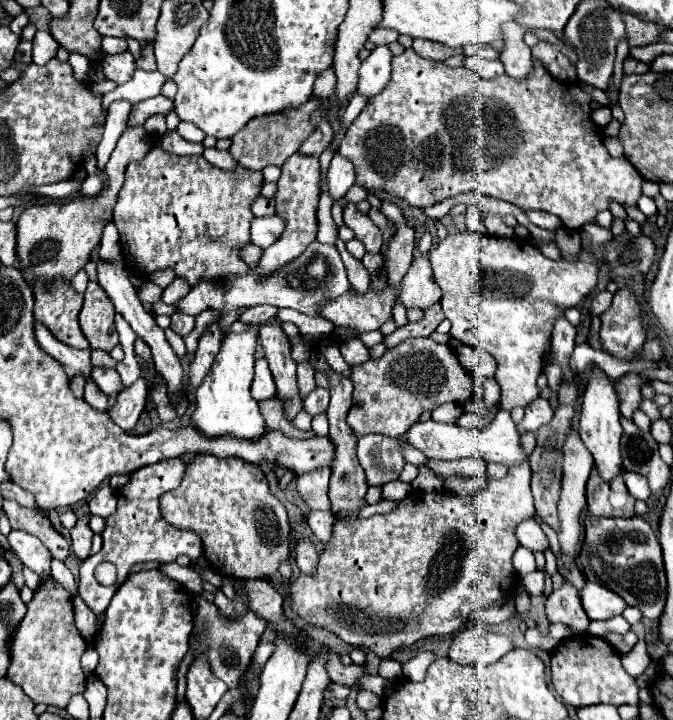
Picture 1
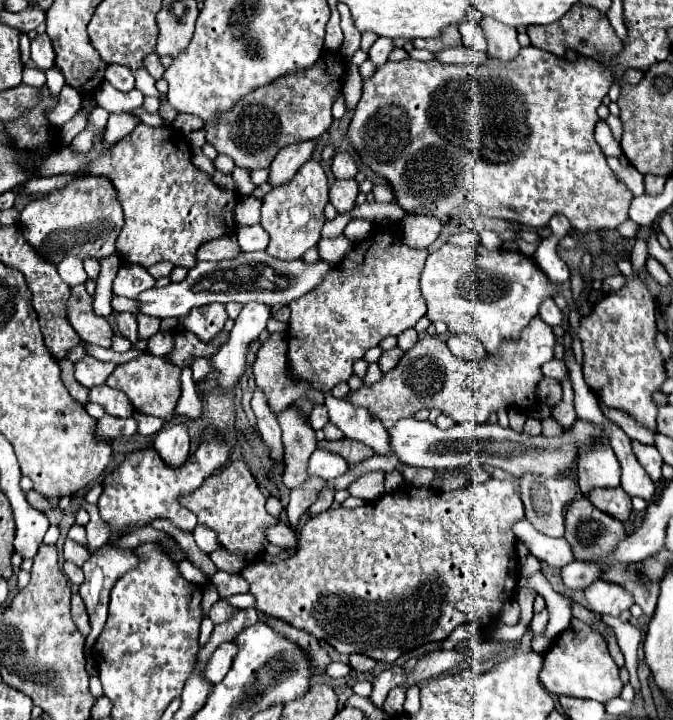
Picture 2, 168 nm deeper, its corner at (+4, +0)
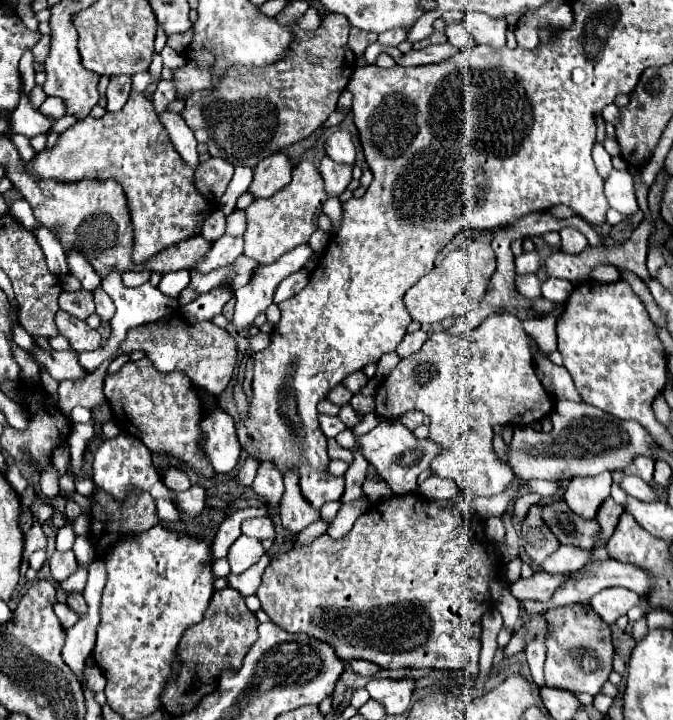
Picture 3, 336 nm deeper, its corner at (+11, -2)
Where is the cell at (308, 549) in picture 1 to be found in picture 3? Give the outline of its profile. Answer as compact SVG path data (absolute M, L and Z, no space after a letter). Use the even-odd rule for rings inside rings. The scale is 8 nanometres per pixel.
M255 517L255 519L245 519L241 523L241 533L247 537L255 537L259 541L263 539L273 539L275 537L275 527L273 521L267 517Z

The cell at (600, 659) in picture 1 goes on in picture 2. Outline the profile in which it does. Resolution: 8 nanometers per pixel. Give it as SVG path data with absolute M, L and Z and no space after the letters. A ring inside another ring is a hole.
M572 619L570 627L558 635L552 647L544 653L544 667L540 671L542 685L554 695L568 695L580 699L594 699L606 703L620 697L624 683L618 675L618 665L608 653L602 635L594 633L586 623Z

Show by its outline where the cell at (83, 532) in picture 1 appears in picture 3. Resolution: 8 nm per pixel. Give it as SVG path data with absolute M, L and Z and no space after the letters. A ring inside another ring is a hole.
M55 551L53 557L49 559L49 565L51 565L51 575L57 583L65 581L71 573L77 571L77 561L75 561L73 551L65 551L65 553Z

